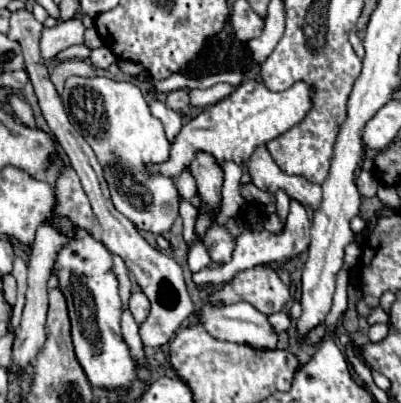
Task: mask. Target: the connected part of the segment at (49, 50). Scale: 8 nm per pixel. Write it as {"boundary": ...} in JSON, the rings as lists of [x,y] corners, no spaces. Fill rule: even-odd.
{"boundary":[[[71,18],[67,22],[57,22],[53,28],[43,28],[41,32],[41,54],[45,60],[55,58],[57,52],[73,46],[83,44],[83,32],[85,26],[79,18]]]}

